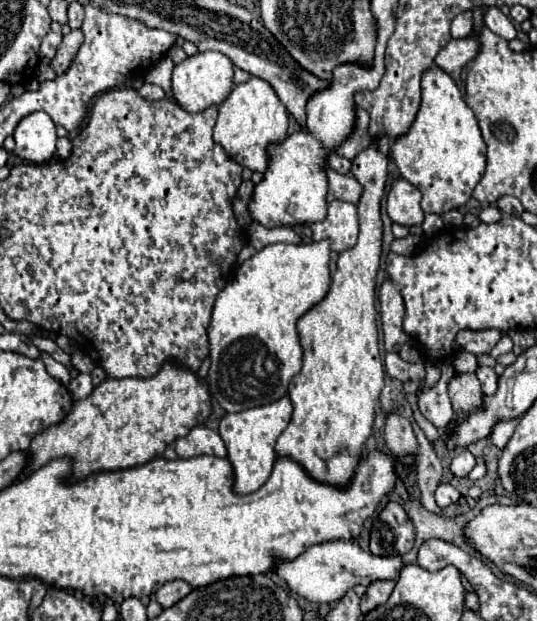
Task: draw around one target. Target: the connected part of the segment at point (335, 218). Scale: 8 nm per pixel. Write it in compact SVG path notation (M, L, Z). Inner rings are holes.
M346 201L328 203L328 215L320 223L308 224L313 241L328 239L330 249L342 253L356 245L358 239L358 215L356 205Z

